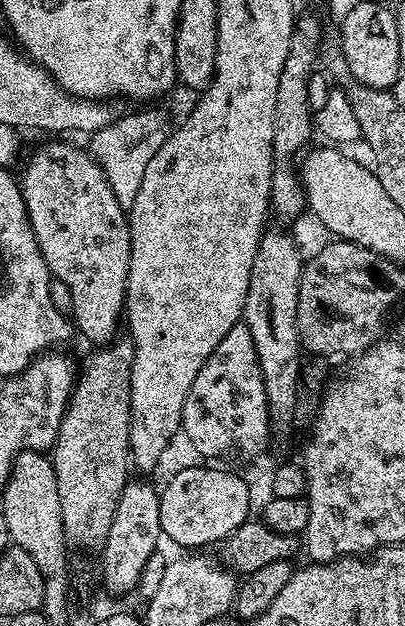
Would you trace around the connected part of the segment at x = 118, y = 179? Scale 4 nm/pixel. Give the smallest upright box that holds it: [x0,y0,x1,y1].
[87,110,171,211]

